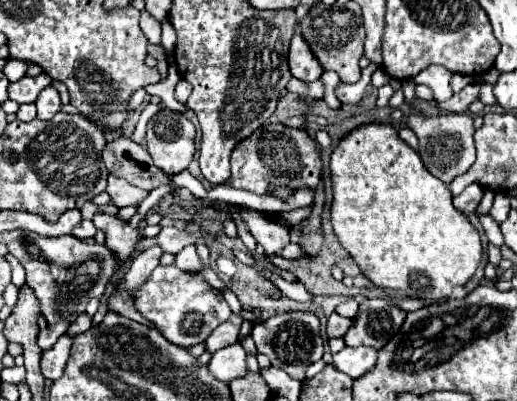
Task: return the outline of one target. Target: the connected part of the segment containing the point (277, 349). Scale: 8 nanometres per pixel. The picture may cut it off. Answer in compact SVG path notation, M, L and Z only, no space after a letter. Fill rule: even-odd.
M290 310L282 314L274 314L268 320L256 324L252 328L252 338L256 342L256 350L270 358L272 366L284 370L290 378L304 380L306 368L320 360L324 354L324 342L320 334L320 318L314 312L302 312L302 310Z

